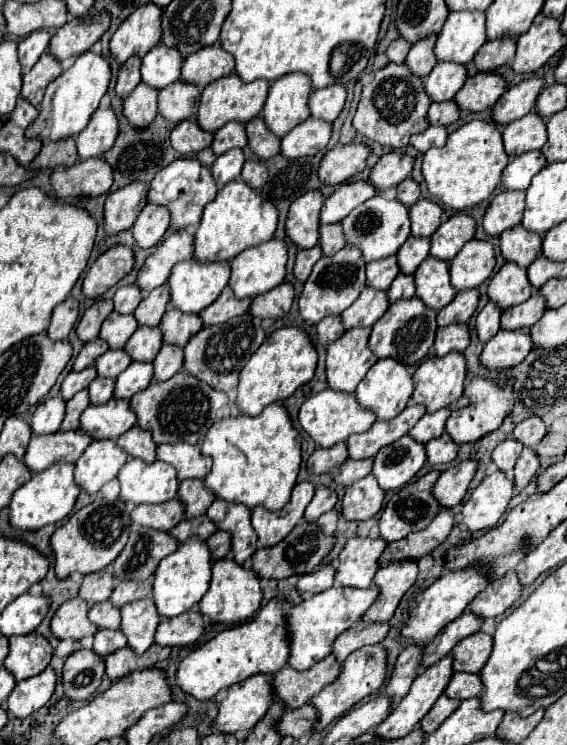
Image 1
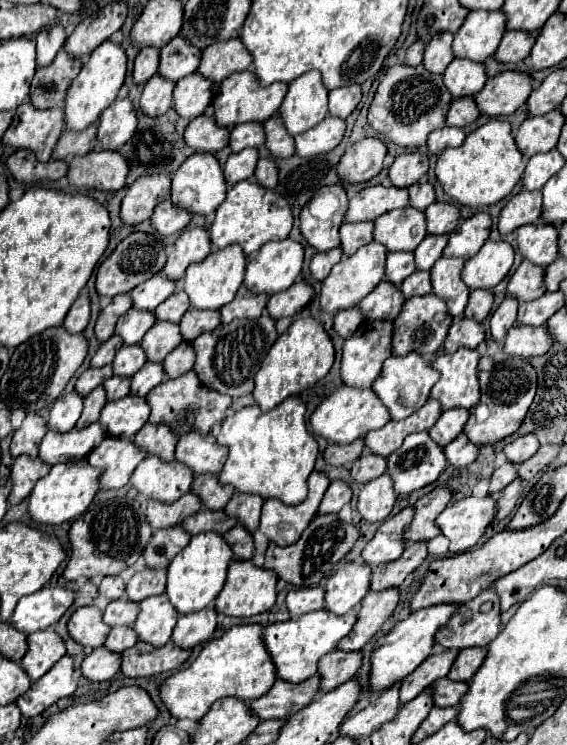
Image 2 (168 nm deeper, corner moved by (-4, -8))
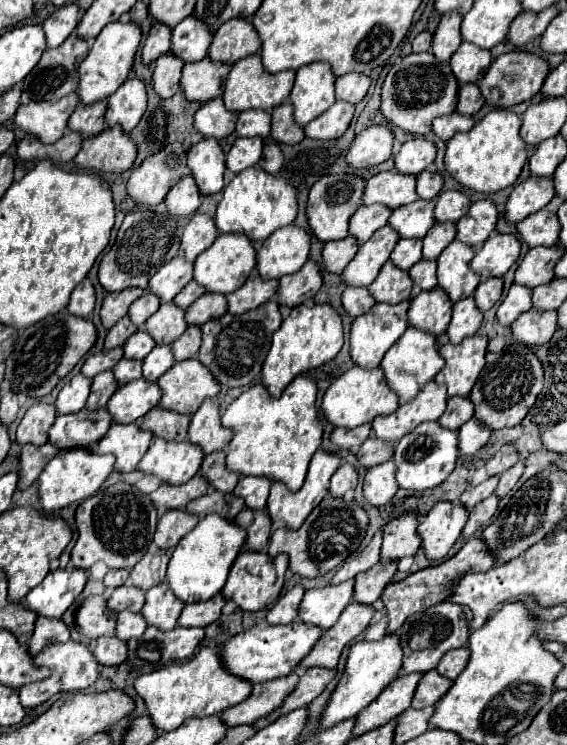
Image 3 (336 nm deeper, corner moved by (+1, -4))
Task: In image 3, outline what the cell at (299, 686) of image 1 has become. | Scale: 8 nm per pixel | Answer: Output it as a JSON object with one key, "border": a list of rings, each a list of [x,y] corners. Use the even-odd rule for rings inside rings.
{"border":[[[297,672],[289,674],[289,678],[277,678],[271,682],[255,684],[253,694],[245,702],[241,702],[233,708],[227,708],[221,718],[229,726],[237,726],[237,724],[245,724],[245,722],[253,724],[259,718],[267,718],[269,714],[273,714],[275,710],[281,708],[283,700],[295,690],[297,684],[299,684]]]}

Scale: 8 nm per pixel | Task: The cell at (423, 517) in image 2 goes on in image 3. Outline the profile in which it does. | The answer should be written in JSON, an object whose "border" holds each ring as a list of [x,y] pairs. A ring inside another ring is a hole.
{"border":[[[407,510],[401,516],[393,518],[383,530],[385,532],[381,546],[383,558],[399,560],[403,556],[413,556],[421,546],[417,526],[419,526],[419,512],[415,510]]]}

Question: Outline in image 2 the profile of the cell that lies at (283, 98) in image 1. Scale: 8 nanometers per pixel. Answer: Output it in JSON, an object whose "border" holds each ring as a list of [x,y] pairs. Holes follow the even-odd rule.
{"border":[[[318,70],[306,72],[290,82],[288,94],[280,106],[290,136],[302,134],[320,124],[328,114],[328,90]]]}

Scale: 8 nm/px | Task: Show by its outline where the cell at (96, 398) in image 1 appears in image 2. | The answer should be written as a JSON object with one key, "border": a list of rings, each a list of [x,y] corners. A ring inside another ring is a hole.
{"border":[[[112,376],[104,382],[108,400],[120,400],[124,396],[130,394],[130,378],[122,378],[122,376]]]}

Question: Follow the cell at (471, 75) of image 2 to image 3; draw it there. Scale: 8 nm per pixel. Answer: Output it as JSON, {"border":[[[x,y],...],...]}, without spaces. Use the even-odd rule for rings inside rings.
{"border":[[[463,42],[451,56],[449,64],[459,84],[477,84],[489,70],[491,54],[489,50],[477,50],[477,46],[469,46],[467,42]]]}

